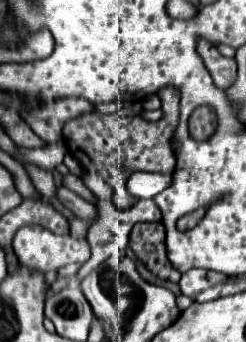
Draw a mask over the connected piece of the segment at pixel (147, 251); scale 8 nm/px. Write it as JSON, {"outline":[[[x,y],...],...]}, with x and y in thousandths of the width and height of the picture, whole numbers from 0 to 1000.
{"outline":[[[553,655],[528,678],[528,725],[553,731],[561,760],[577,760],[577,772],[634,801],[659,819],[691,819],[691,825],[724,825],[732,819],[732,795],[699,784],[699,772],[675,754],[675,678],[667,678],[667,655],[634,655],[642,667],[618,667],[626,655]]]}

